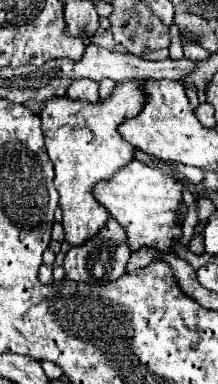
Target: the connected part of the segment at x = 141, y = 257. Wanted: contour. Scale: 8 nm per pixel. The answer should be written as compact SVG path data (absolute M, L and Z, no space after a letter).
M143 247L141 251L131 253L131 259L129 259L129 263L127 263L127 271L131 273L131 271L137 271L137 269L141 269L141 267L147 267L153 259L155 259L155 251Z

